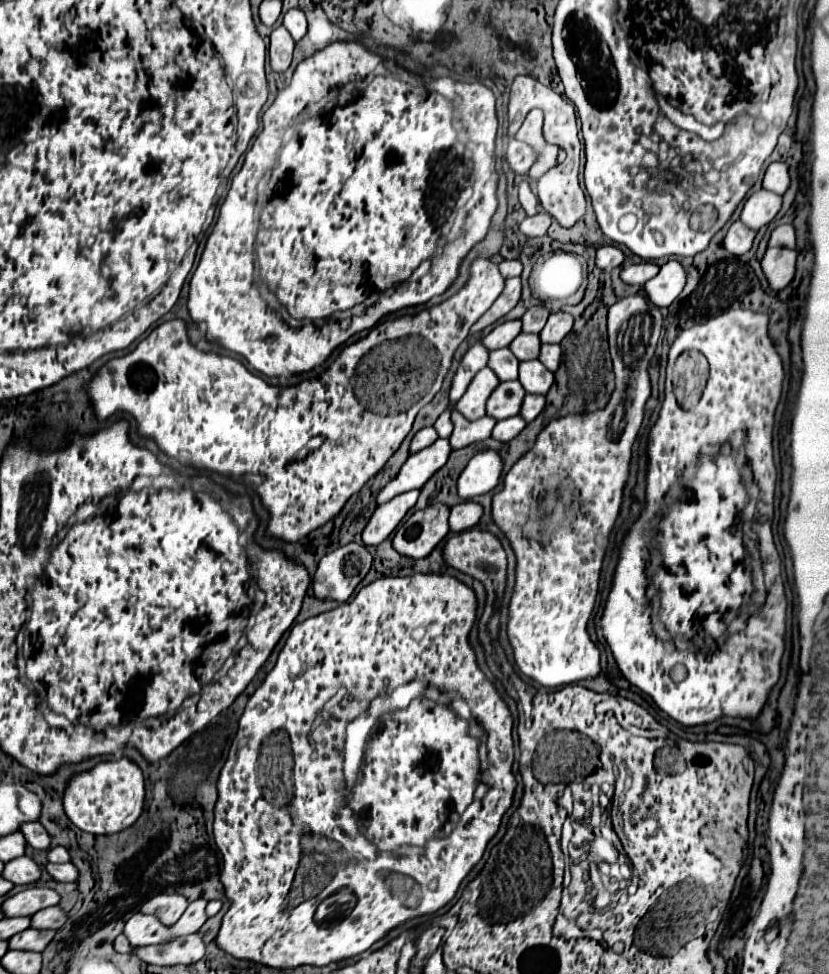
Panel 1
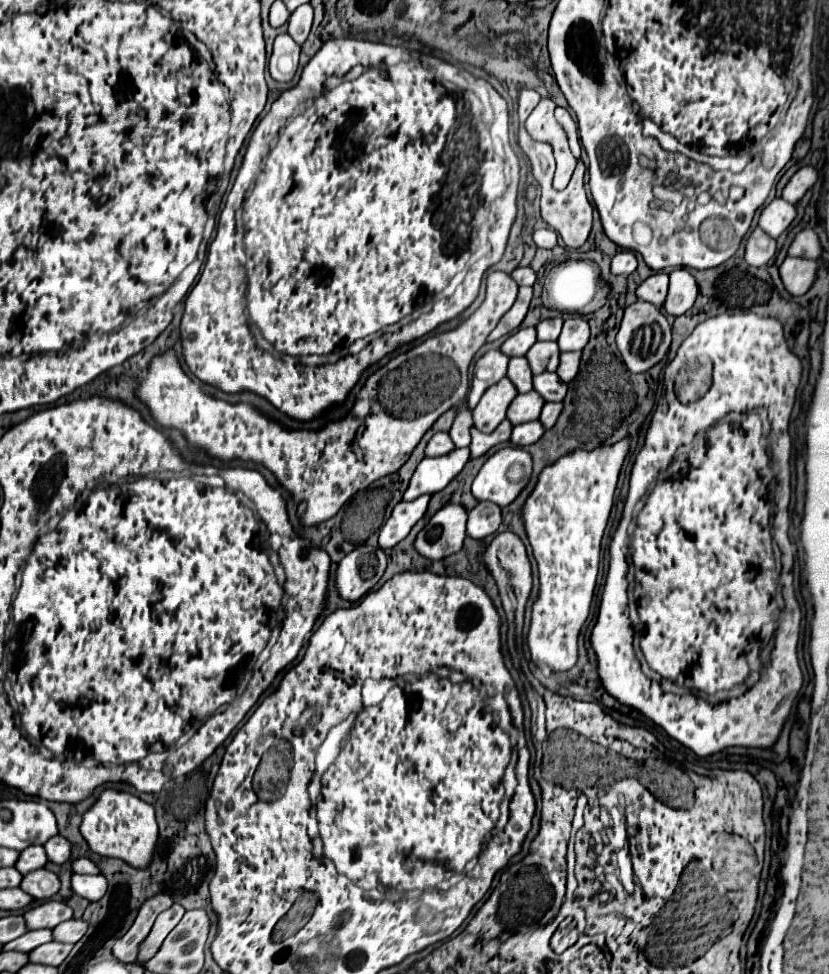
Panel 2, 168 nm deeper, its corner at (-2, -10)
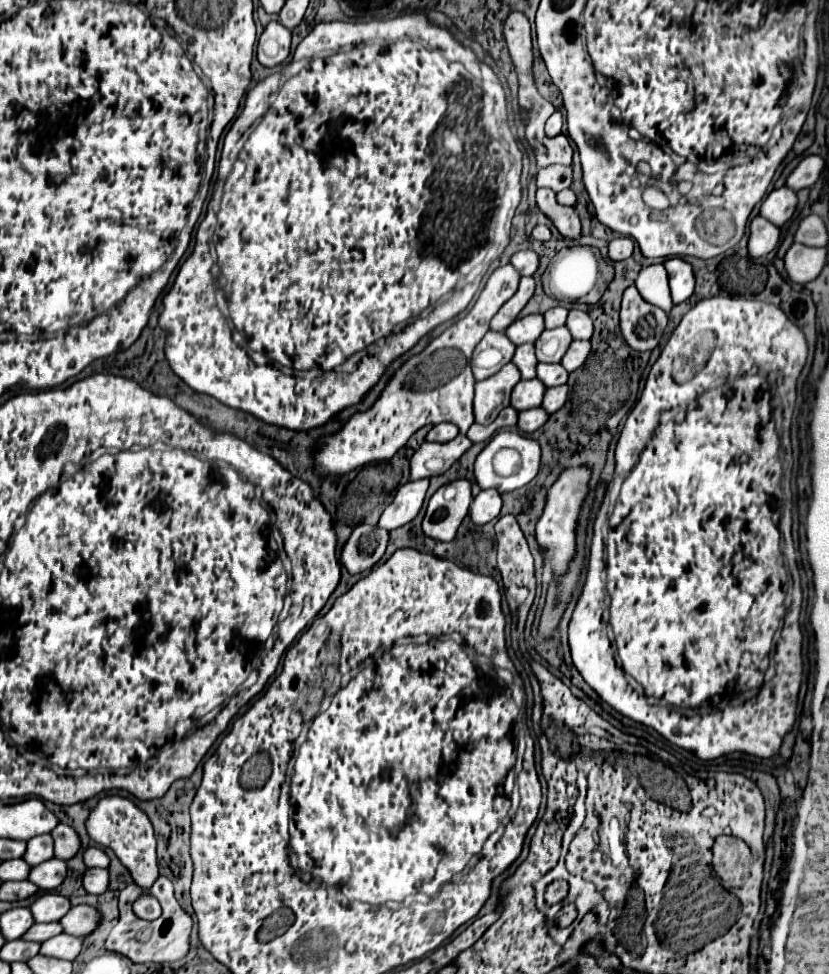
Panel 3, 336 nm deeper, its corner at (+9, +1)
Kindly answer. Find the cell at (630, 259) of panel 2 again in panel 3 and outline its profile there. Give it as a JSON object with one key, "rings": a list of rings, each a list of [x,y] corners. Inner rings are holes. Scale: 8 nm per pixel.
{"rings":[[[619,237],[609,241],[609,259],[611,261],[623,261],[627,257],[631,257],[633,253],[633,241],[627,237]]]}

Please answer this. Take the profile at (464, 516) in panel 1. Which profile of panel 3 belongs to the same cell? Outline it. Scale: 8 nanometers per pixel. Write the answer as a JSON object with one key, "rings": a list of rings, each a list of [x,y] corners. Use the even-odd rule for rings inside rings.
{"rings":[[[485,489],[481,491],[469,505],[469,517],[475,525],[485,525],[489,521],[493,521],[495,517],[499,517],[501,511],[501,495],[497,493],[497,489]]]}

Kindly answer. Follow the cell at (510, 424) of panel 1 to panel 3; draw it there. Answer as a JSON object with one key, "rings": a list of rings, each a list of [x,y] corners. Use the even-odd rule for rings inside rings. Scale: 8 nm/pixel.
{"rings":[[[537,407],[537,409],[527,409],[527,411],[521,411],[521,413],[519,413],[517,429],[523,431],[523,433],[533,433],[533,431],[537,431],[547,419],[549,419],[549,415],[545,413],[545,409],[541,409],[541,407]]]}

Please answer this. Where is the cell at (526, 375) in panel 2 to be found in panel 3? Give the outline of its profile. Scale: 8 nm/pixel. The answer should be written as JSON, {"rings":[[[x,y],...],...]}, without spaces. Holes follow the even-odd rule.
{"rings":[[[525,343],[525,345],[519,345],[515,349],[515,355],[511,359],[519,373],[521,373],[521,379],[533,379],[535,377],[535,365],[537,365],[537,359],[535,359],[535,353],[533,353],[533,343]]]}

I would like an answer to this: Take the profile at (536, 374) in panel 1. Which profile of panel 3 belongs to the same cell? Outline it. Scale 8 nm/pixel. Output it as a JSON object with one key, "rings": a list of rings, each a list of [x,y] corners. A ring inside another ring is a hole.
{"rings":[[[547,363],[537,365],[537,379],[545,387],[563,385],[563,383],[567,383],[567,377],[569,377],[569,373],[561,365],[547,365]]]}

